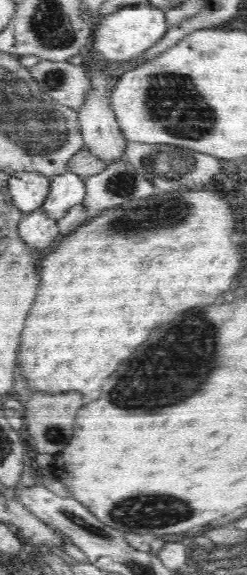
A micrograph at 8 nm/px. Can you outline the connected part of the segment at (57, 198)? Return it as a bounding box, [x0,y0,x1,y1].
[41,171,86,221]

